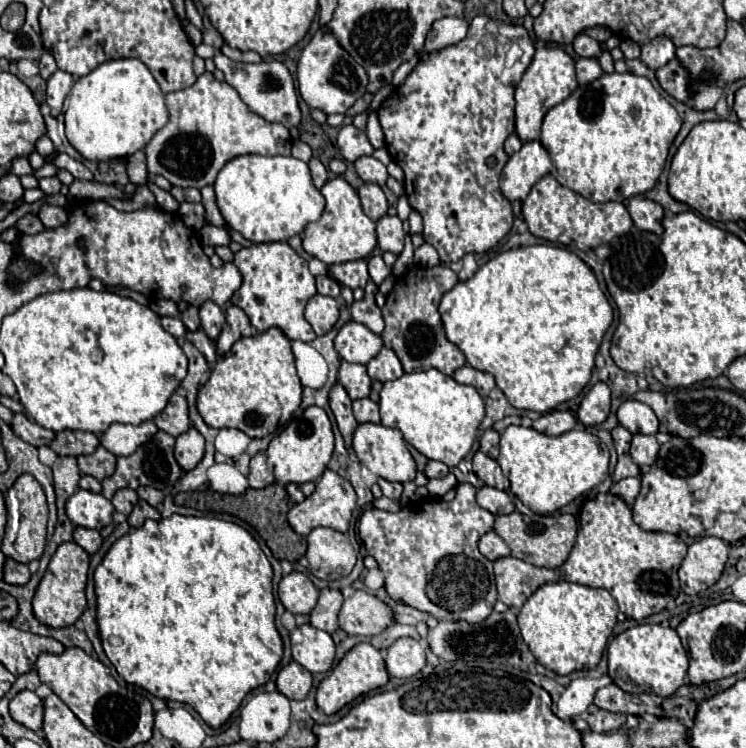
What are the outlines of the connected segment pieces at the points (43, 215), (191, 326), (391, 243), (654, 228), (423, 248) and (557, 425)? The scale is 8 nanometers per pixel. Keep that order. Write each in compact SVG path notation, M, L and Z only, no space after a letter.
M45 204L39 210L39 218L45 224L45 228L57 228L57 226L61 226L61 224L67 222L67 212L63 208L59 208L59 206Z
M189 306L189 308L181 314L181 320L183 320L183 324L185 324L185 328L187 328L189 332L199 330L199 312L197 312L195 306Z
M383 216L377 220L377 242L383 252L399 254L403 250L403 222L397 216Z
M635 196L635 198L629 200L627 210L629 210L631 218L633 218L635 228L645 230L645 232L653 232L653 234L663 232L663 226L661 226L663 208L657 202L647 200L643 196Z
M421 244L419 248L415 248L415 264L419 264L419 266L437 266L439 264L437 250L433 250L431 244Z
M553 410L553 412L547 412L543 416L539 416L535 422L533 422L533 428L541 434L547 434L547 436L559 436L559 434L565 434L569 430L573 430L577 426L577 420L571 412L567 410Z

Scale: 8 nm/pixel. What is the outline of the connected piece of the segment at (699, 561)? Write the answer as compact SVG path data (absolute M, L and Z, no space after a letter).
M699 538L687 550L679 566L681 590L685 594L697 594L701 590L711 588L727 562L729 546L719 538Z

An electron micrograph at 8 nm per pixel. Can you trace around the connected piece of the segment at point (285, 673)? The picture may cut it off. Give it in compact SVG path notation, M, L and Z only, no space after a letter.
M289 662L279 670L277 676L277 690L285 694L289 700L303 700L311 690L313 678L311 672L305 670L299 662Z

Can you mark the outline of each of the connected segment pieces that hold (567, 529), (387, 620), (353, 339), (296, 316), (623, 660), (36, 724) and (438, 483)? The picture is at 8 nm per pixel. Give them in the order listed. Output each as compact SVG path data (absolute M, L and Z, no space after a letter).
M513 512L507 516L497 516L495 518L495 528L493 528L509 546L511 554L527 564L533 566L545 566L545 568L559 568L573 544L575 544L575 536L577 536L577 520L571 514L559 514L559 516L525 516L521 512Z
M355 590L341 606L339 626L349 636L377 636L395 622L393 616L393 608L381 598L365 590Z
M353 320L347 322L335 338L335 350L347 362L367 364L381 348L383 348L381 336Z
M287 242L253 244L251 248L241 248L235 254L233 264L239 268L243 284L233 294L231 304L239 306L249 316L249 322L257 332L279 326L289 340L315 340L315 332L303 316L305 304L317 294L315 276L309 272L307 262Z
M659 624L633 626L611 640L607 656L609 656L609 676L621 690L629 694L651 692L657 696L671 696L677 688L685 684L689 658L677 632L669 626Z
M23 690L11 700L9 712L15 722L19 722L25 728L31 728L35 732L43 724L43 700L31 690Z
M449 472L445 478L439 478L439 480L429 480L427 482L427 490L429 490L429 494L433 494L433 496L443 496L447 490L451 490L451 488L455 488L457 486L457 480L455 480L455 476Z

